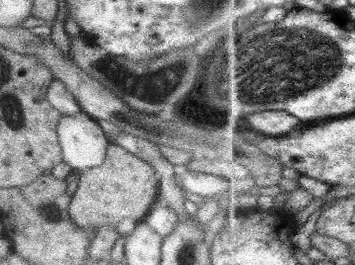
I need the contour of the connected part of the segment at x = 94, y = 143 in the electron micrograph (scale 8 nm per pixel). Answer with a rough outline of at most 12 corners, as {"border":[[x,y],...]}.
{"border":[[82,112],[61,115],[62,160],[79,171],[97,167],[109,145]]}

